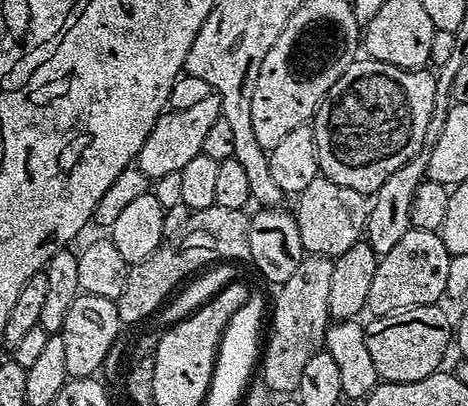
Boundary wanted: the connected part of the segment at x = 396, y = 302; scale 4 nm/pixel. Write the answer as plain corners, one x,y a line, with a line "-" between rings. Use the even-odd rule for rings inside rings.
412,228
404,232
392,252
381,255
378,259
376,276
372,276
372,285
368,288
366,310
372,312
374,318
383,318
408,308
441,303
448,284
451,257
448,248
444,248
444,240
439,231

